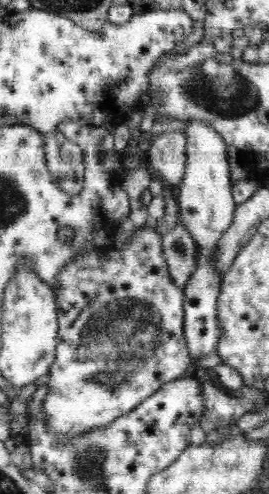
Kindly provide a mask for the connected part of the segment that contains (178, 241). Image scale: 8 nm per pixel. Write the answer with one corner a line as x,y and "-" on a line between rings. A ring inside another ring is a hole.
178,224
163,236
162,251
172,281
184,290
186,281
197,267
199,257
194,239
181,224

